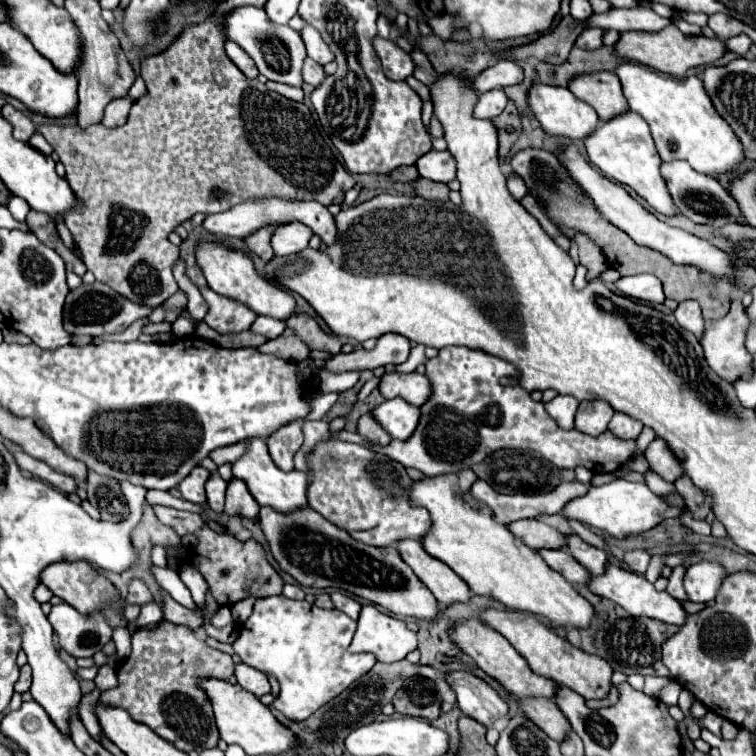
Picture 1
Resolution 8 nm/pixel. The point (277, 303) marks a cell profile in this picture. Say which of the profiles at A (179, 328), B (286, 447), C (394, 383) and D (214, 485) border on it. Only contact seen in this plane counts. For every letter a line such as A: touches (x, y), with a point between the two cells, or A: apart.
A: apart
B: apart
C: apart
D: apart

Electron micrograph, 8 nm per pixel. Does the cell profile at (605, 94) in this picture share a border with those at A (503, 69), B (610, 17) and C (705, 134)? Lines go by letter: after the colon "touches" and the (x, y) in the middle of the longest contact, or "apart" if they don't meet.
A: apart
B: apart
C: touches (622, 90)

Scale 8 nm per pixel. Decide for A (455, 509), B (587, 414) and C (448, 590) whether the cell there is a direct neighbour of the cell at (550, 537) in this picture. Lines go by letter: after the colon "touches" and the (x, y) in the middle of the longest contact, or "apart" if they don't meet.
A: touches (521, 539)
B: apart
C: apart

